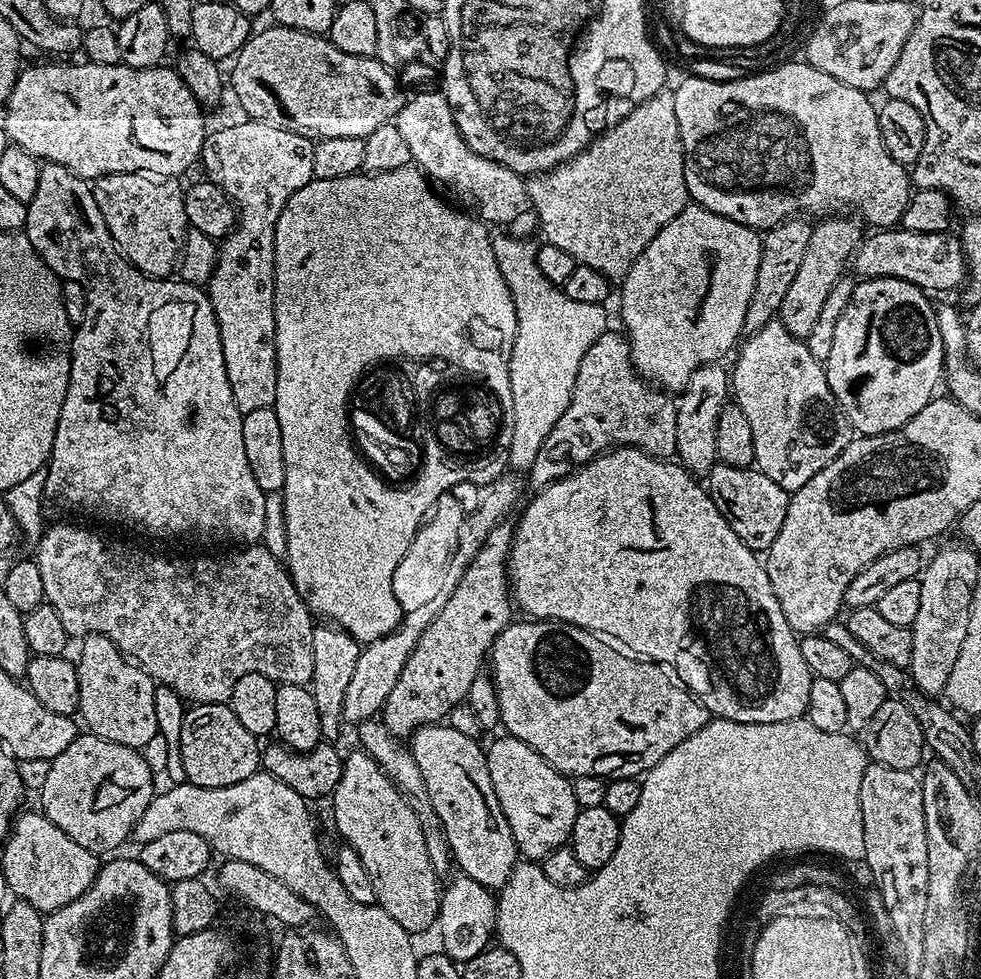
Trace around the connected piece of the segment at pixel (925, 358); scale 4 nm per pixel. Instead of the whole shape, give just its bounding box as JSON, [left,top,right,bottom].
[823,278,944,436]

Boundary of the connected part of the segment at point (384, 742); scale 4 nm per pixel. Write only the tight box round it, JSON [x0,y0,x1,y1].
[358,718,454,877]

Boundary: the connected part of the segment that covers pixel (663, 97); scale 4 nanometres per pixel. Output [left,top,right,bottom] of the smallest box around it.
[527,90,690,282]

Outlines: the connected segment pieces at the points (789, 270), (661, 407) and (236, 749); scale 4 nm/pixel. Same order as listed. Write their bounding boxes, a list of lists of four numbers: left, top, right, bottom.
[[745,218,813,333],[527,330,678,489],[181,704,262,787]]

